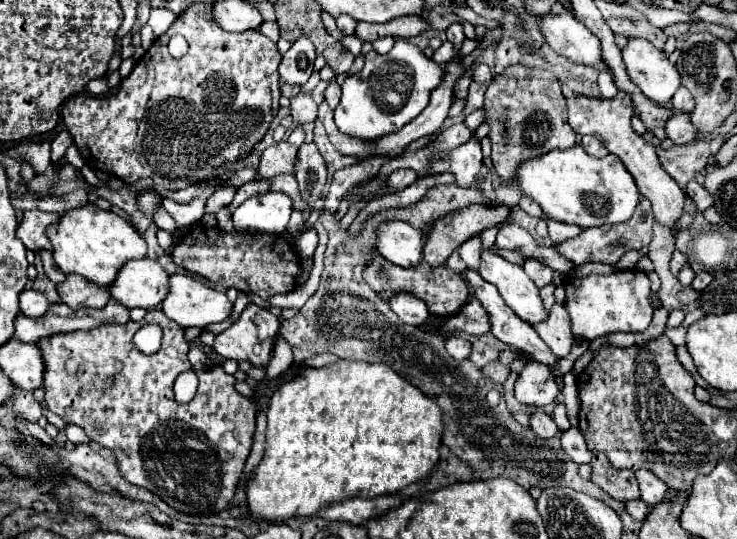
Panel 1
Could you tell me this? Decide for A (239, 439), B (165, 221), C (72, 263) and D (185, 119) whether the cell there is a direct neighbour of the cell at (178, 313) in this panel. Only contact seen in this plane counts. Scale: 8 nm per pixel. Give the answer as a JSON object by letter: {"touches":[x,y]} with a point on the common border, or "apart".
{"A":{"touches":[170,318]},"B":"apart","C":"apart","D":"apart"}

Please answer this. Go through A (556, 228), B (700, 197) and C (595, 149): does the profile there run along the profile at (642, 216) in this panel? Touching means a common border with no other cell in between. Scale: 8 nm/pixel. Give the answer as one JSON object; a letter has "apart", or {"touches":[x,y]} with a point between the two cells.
{"A":{"touches":[569,238]},"B":"apart","C":"apart"}

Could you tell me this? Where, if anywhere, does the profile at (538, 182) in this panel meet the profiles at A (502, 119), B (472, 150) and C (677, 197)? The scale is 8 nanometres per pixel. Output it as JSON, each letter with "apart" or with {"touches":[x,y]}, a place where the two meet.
{"A":{"touches":[539,156]},"B":"apart","C":{"touches":[627,171]}}

